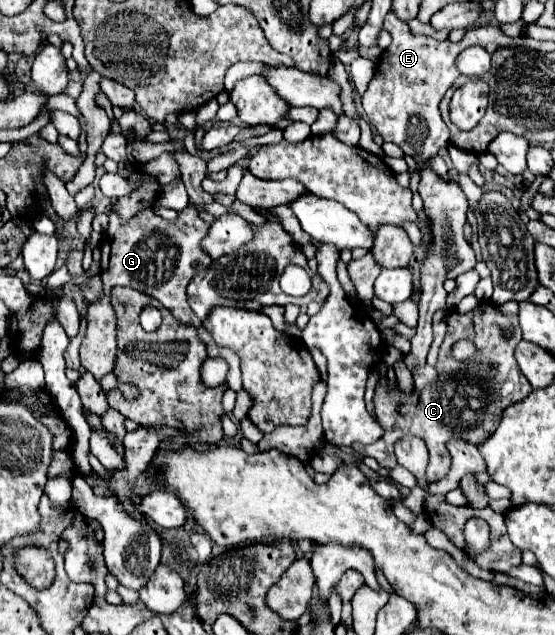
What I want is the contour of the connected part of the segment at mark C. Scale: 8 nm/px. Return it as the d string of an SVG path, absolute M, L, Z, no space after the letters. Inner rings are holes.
M482 302L478 304L476 310L468 314L450 312L446 320L448 320L448 334L442 342L438 364L436 364L440 380L422 392L414 390L414 394L410 396L402 396L398 394L398 388L394 388L392 408L382 408L382 410L394 410L394 418L382 420L382 428L384 428L382 438L368 446L362 444L354 446L354 450L362 458L372 456L380 462L382 468L392 470L398 464L394 454L394 444L408 434L418 436L426 442L430 452L430 464L426 472L430 482L438 482L448 474L450 454L446 450L446 442L450 438L462 438L478 446L484 438L488 438L488 434L492 434L496 422L500 422L500 410L504 410L504 406L510 406L510 402L518 402L526 398L532 392L530 382L524 378L514 358L514 348L522 340L520 326L516 326L516 314L504 316L498 312L498 308L492 302ZM508 330L512 330L510 338L504 336L504 332ZM462 338L472 340L478 348L478 356L470 364L460 364L450 354L452 344ZM474 394L488 394L488 400L484 396L476 398Z

